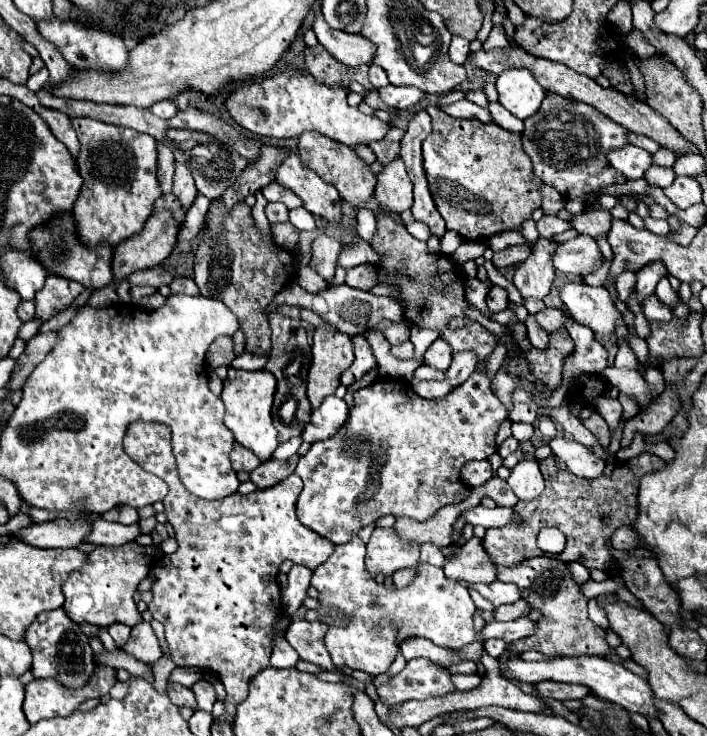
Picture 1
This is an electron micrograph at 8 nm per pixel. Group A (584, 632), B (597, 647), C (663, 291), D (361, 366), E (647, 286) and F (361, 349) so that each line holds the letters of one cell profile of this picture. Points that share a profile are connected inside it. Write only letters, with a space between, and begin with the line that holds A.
A B
C
D F
E

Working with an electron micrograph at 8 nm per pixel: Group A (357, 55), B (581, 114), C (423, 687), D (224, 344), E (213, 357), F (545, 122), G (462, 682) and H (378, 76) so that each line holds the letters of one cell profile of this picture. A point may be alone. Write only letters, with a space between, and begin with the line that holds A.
A
B F
C
D E
G
H

